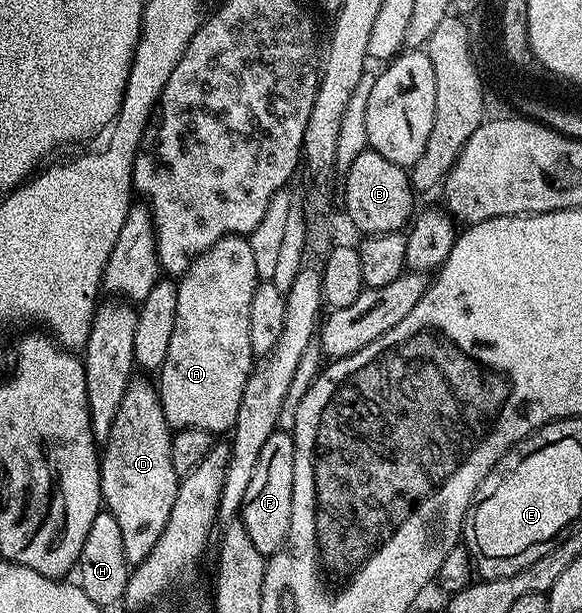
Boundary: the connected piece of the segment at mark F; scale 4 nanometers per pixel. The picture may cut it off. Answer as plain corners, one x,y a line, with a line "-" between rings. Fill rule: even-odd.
275,431
268,435
268,440
260,450
260,457
256,459
256,472
252,475
252,483
248,483
240,510
240,519
256,551
263,555
275,553
286,541
288,527
292,523
292,471
296,471
294,435

